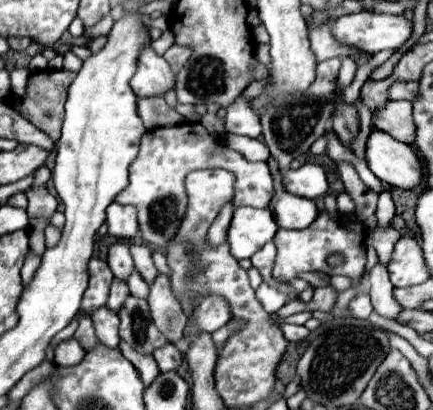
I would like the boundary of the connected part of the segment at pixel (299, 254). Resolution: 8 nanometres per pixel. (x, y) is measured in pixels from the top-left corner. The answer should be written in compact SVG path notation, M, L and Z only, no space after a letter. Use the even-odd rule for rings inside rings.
M321 211L317 219L303 231L289 231L289 229L279 229L277 235L273 237L273 243L277 245L277 259L273 267L275 277L283 279L295 279L301 271L323 271L327 275L347 275L353 281L357 281L365 273L365 233L363 231L351 231L341 223L341 215L329 215L327 211ZM331 253L343 253L345 263L341 267L329 267L325 263L327 255Z

